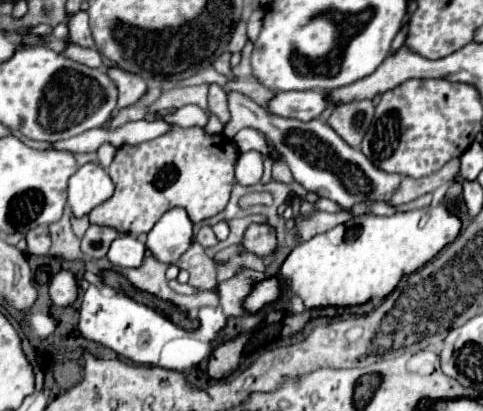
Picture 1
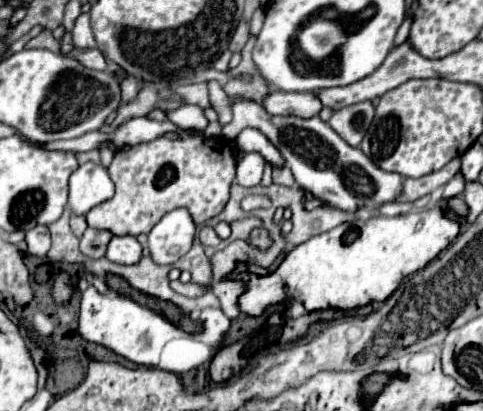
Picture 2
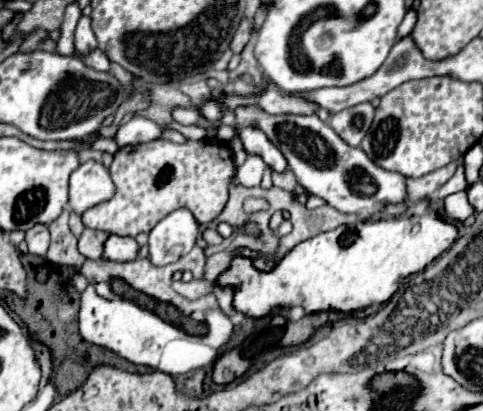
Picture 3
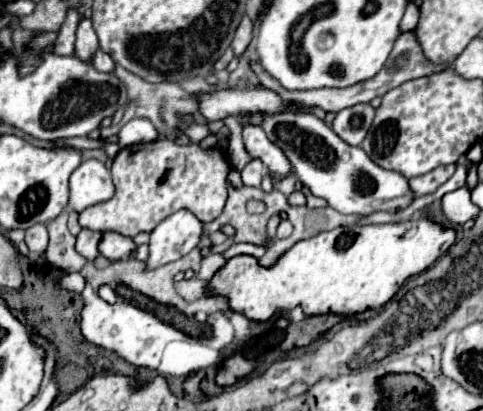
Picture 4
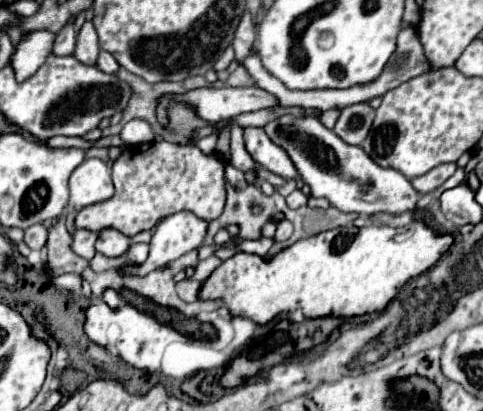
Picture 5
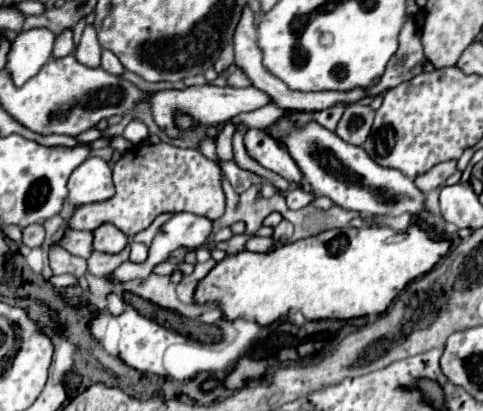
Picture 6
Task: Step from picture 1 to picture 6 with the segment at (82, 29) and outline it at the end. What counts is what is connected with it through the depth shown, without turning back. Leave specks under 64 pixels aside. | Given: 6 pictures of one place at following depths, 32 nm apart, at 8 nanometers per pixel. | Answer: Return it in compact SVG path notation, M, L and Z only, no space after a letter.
M86 26L84 34L82 34L82 40L74 52L76 60L84 66L90 66L90 68L100 68L100 56L102 56L102 48L100 48L100 42L96 38L96 30L94 26Z

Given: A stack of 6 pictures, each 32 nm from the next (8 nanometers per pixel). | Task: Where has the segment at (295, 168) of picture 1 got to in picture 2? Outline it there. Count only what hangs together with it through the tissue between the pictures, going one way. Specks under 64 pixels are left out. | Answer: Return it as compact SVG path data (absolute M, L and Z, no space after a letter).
M240 96L234 98L232 114L234 114L234 120L222 126L220 138L234 140L238 132L244 128L248 126L258 128L280 150L296 182L306 192L314 194L316 198L328 202L330 206L338 210L354 212L360 218L368 220L378 214L378 208L384 202L394 202L398 200L398 196L402 196L404 178L400 174L378 168L360 148L352 148L350 144L346 144L330 128L330 124L322 122L318 116L312 116L306 120L298 116L272 116L260 104L240 98Z

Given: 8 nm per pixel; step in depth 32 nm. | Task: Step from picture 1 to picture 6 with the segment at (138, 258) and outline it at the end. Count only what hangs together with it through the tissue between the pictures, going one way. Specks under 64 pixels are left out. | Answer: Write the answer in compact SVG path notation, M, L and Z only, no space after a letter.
M100 224L92 234L94 234L94 250L108 254L120 252L128 242L128 236L120 232L114 224Z

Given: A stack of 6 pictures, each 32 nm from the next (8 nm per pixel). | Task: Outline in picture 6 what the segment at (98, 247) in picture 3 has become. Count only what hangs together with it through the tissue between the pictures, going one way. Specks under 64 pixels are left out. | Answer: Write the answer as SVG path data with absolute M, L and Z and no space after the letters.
M64 228L64 236L56 242L56 246L68 250L74 256L80 258L88 258L92 252L92 232L78 232L78 230L70 230Z

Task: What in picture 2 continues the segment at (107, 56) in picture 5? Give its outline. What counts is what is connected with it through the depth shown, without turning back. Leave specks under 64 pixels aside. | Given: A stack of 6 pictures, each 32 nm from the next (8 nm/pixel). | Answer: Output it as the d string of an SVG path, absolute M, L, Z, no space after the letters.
M74 48L70 56L80 60L86 68L106 70L106 58L104 58L104 54L98 48L94 48L94 50L78 50L78 48Z

